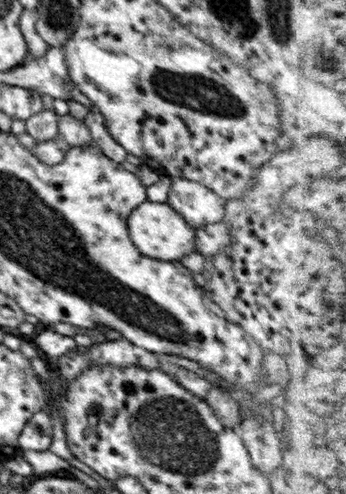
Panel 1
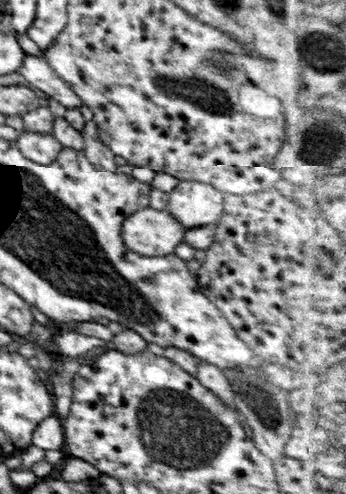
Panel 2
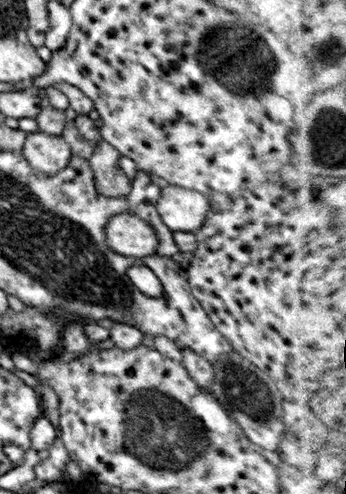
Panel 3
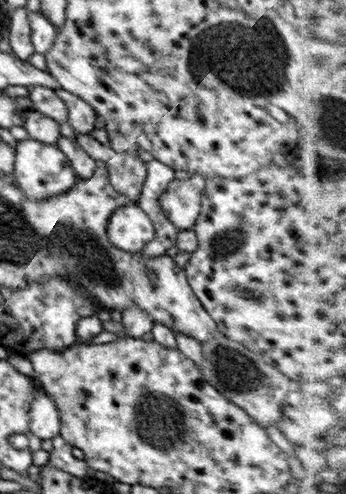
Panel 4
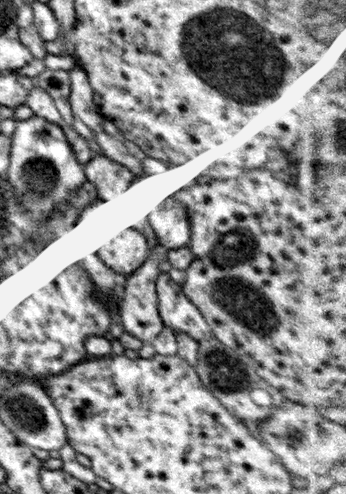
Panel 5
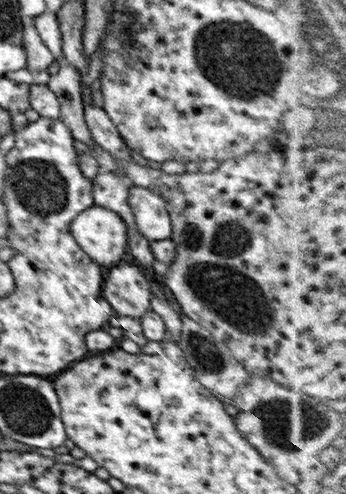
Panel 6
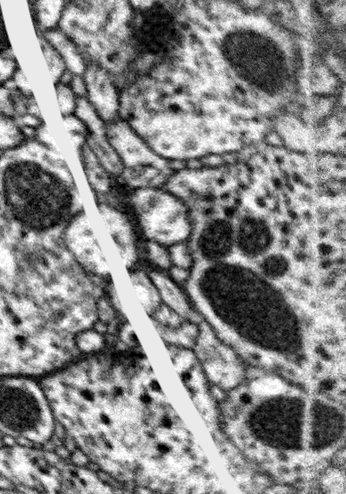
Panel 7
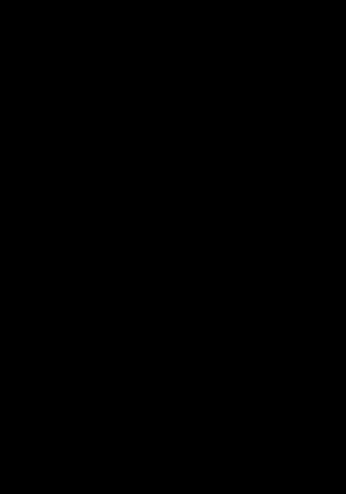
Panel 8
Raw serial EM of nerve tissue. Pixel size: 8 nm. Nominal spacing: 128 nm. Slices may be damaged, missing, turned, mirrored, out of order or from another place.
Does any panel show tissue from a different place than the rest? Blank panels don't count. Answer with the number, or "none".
none

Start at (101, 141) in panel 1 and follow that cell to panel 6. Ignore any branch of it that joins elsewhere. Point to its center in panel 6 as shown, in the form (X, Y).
(110, 191)

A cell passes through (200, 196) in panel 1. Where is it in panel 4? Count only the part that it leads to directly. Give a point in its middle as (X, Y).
(181, 202)

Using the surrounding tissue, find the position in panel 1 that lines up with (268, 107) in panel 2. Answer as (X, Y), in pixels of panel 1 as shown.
(273, 110)

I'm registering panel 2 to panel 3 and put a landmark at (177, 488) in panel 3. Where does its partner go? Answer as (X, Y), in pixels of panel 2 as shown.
(188, 483)

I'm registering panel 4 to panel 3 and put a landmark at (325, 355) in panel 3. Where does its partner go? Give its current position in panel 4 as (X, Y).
(339, 347)

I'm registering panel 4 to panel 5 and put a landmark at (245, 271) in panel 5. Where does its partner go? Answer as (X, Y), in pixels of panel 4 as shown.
(245, 260)

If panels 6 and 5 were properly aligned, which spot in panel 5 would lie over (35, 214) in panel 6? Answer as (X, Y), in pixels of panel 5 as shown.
(34, 211)

